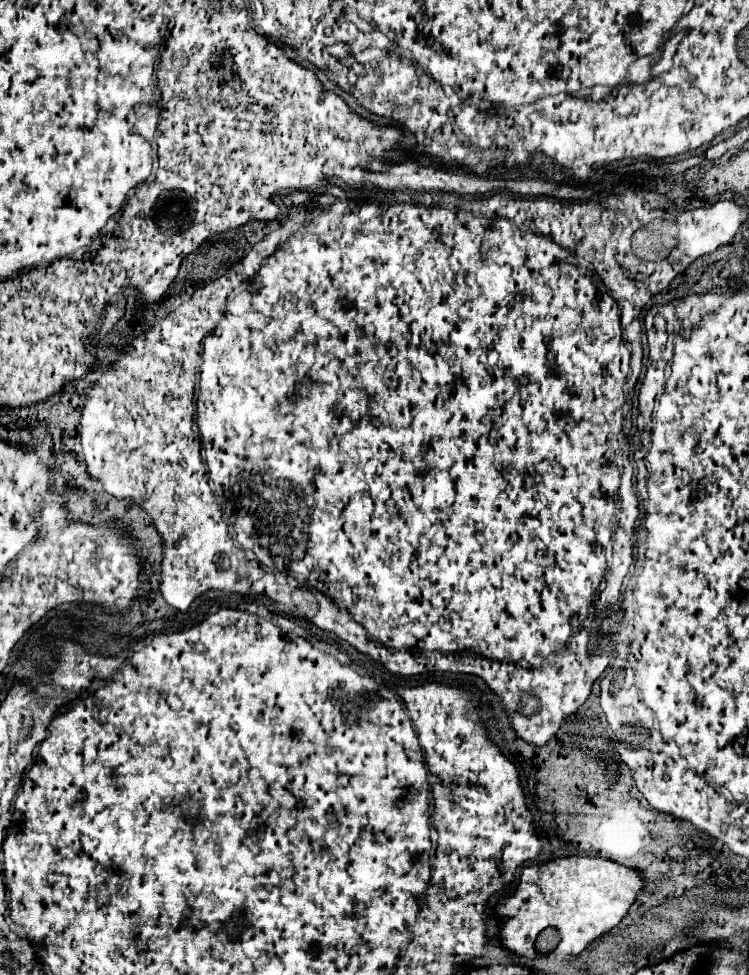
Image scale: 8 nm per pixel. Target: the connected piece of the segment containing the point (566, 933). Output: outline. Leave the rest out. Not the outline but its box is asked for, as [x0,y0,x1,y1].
[496,856,644,958]

